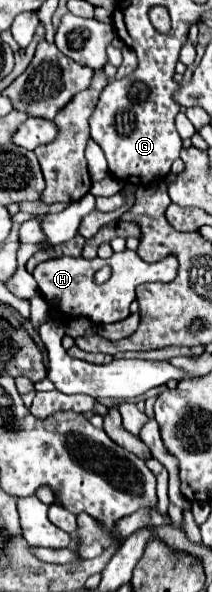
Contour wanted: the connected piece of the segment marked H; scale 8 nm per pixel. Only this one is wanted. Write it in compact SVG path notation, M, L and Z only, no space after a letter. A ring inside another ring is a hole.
M122 251L122 253L114 253L110 259L84 259L84 257L58 257L58 259L50 259L44 261L40 265L36 265L34 269L34 279L38 281L38 289L40 295L46 301L54 301L54 309L66 317L88 317L94 323L116 323L122 321L130 315L130 303L134 301L134 291L140 283L146 281L172 281L178 273L178 259L176 255L168 255L156 263L146 263L144 259L140 259L140 255L136 251ZM102 265L110 265L112 267L112 277L110 281L106 281L104 285L96 285L94 283L94 273L102 267Z

